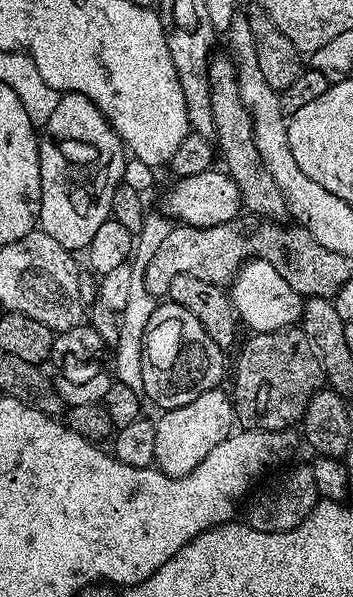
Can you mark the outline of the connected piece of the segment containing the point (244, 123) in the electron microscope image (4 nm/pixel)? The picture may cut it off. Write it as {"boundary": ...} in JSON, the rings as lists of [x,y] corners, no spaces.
{"boundary":[[[213,55],[208,66],[210,78],[210,106],[214,110],[214,142],[218,147],[218,156],[224,159],[223,171],[238,186],[241,202],[253,217],[280,222],[288,216],[286,198],[282,198],[282,190],[278,190],[274,178],[270,178],[270,170],[266,170],[266,162],[258,154],[258,146],[254,144],[254,126],[246,106],[242,102],[242,94],[238,90],[236,62],[231,55]]]}

